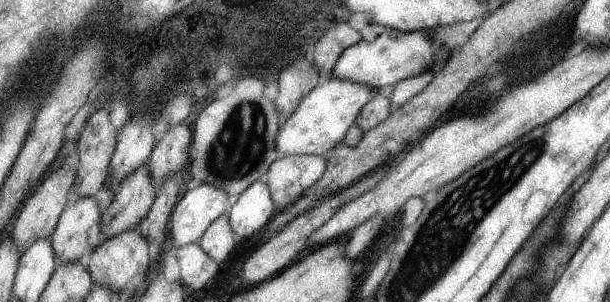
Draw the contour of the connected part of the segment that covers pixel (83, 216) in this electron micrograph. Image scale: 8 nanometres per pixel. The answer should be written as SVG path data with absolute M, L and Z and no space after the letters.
M73 196L61 214L54 233L49 238L55 247L56 255L60 255L63 263L79 261L82 255L96 250L96 247L103 244L102 216L103 214L100 213L98 203L94 196Z

